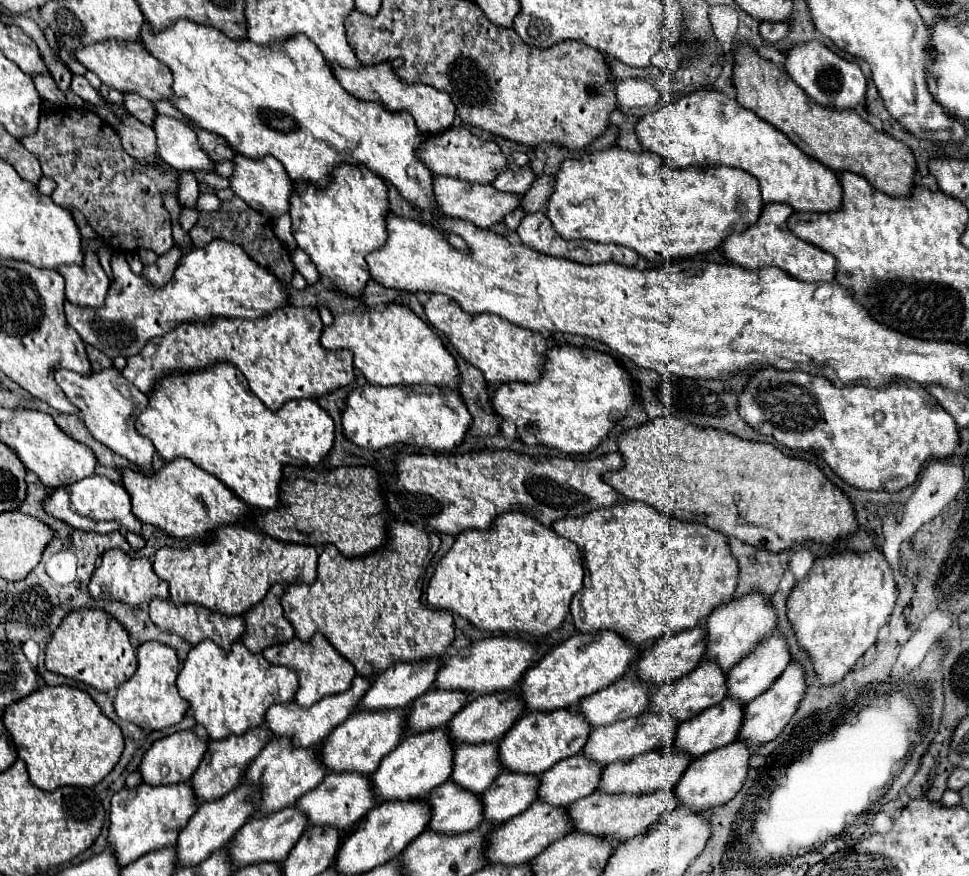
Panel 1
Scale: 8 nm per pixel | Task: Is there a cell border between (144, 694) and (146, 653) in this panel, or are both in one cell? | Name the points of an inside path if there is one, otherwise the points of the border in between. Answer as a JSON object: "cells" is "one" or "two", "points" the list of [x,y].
{"cells":"one","points":[[147,673]]}

